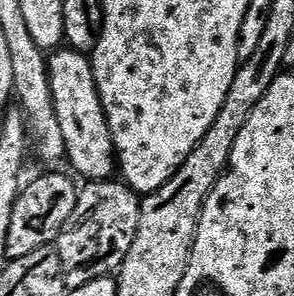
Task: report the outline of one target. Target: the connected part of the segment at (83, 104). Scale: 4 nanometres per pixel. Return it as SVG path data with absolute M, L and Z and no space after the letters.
M56 49L50 52L47 59L47 71L51 82L52 103L65 139L65 159L66 162L71 162L71 167L76 172L71 171L76 176L84 175L82 178L87 181L112 178L117 171L117 152L97 81L93 77L90 58L74 49Z

